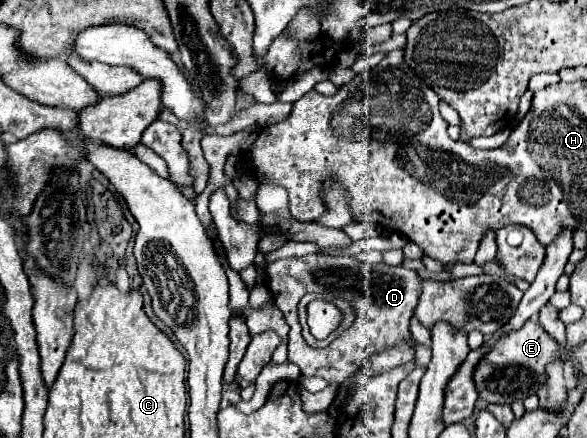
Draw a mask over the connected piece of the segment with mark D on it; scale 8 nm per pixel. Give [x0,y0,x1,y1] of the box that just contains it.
[267,254,421,384]

